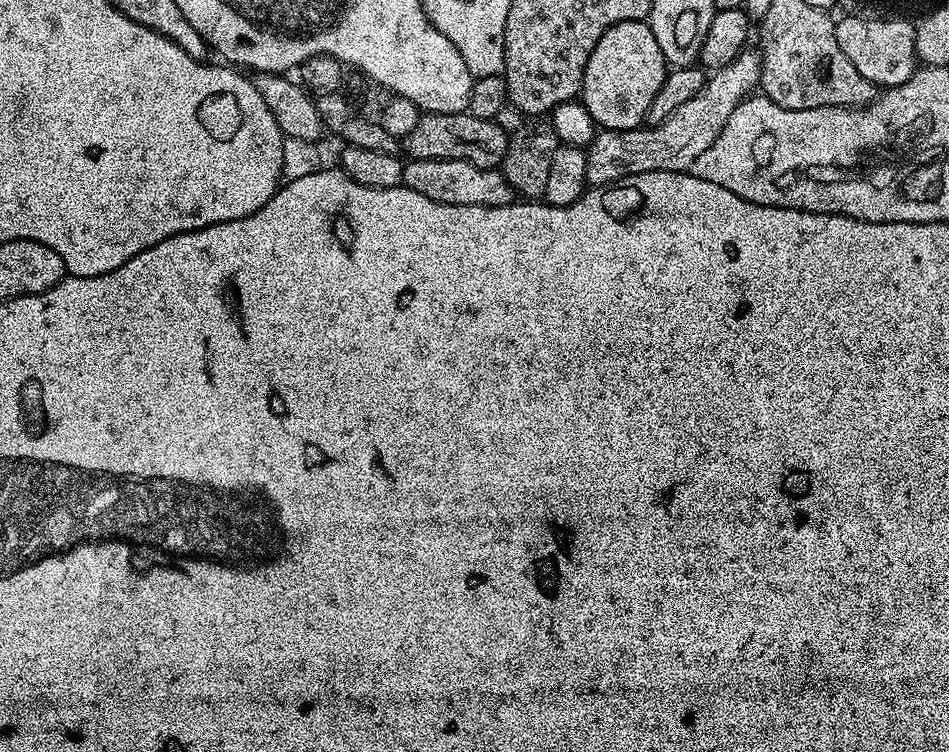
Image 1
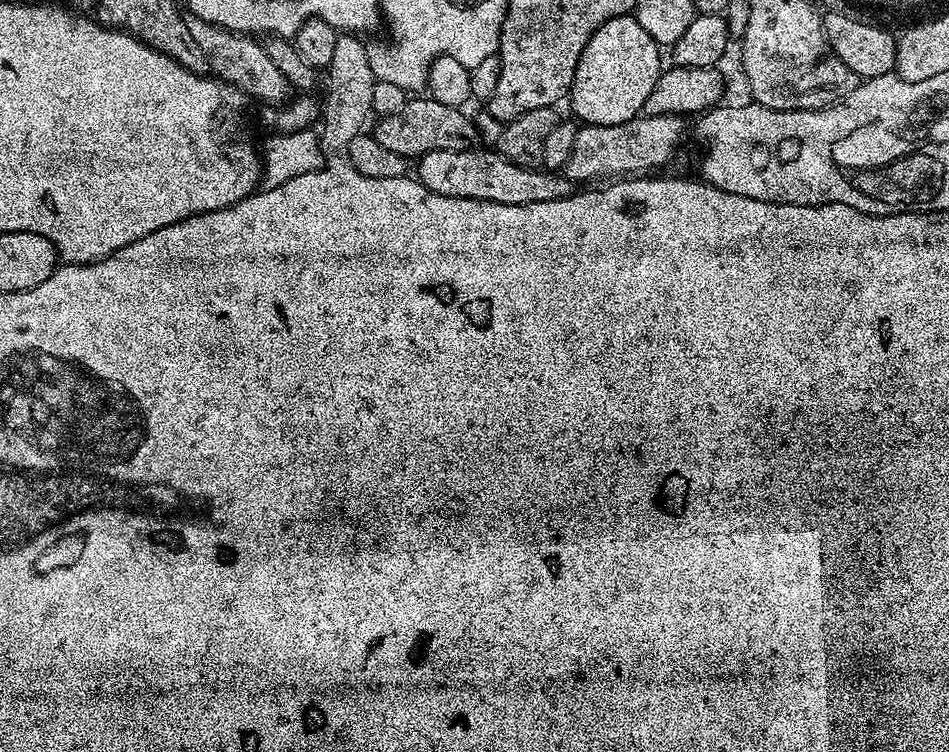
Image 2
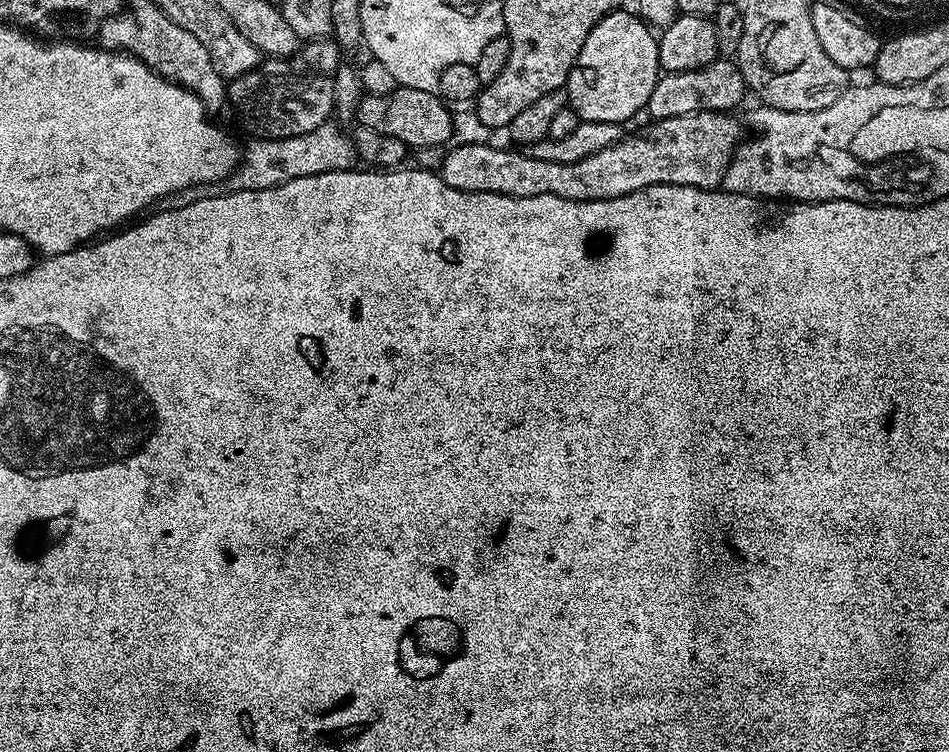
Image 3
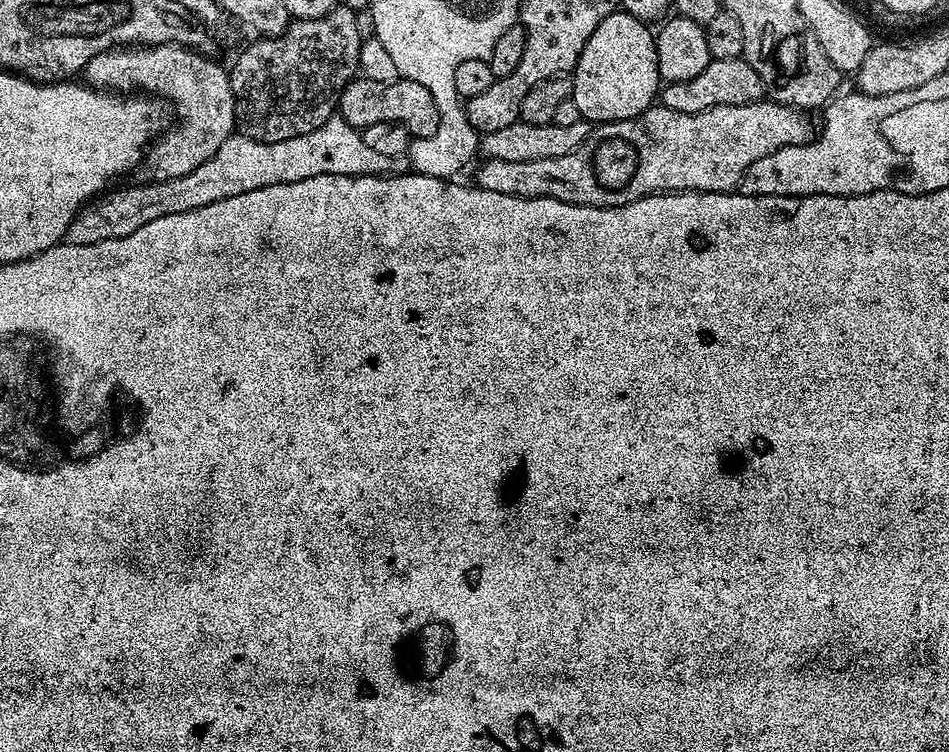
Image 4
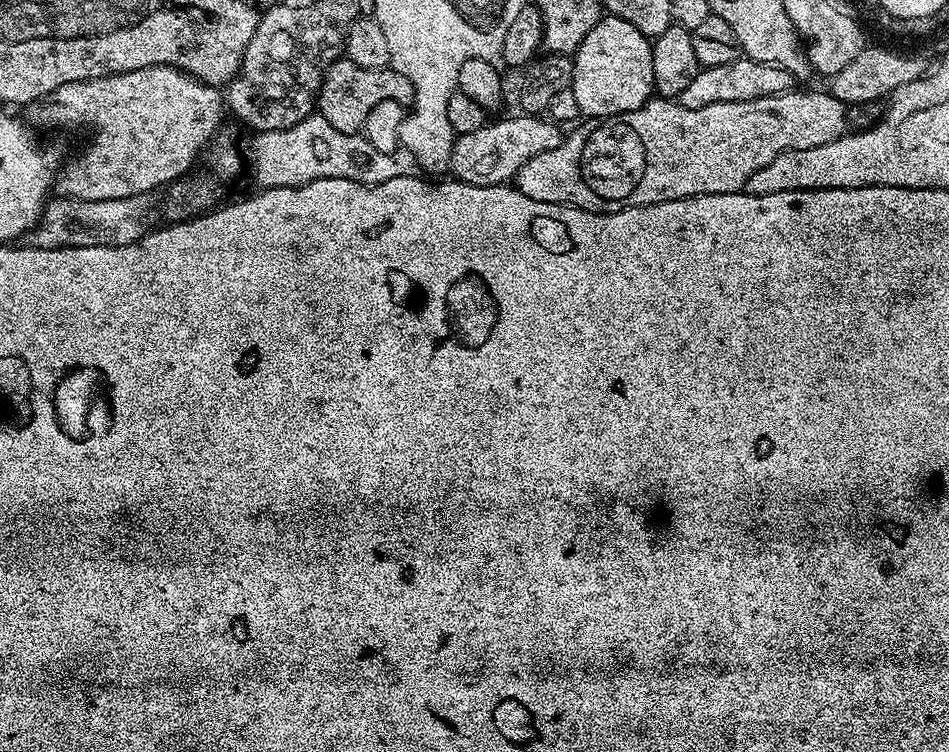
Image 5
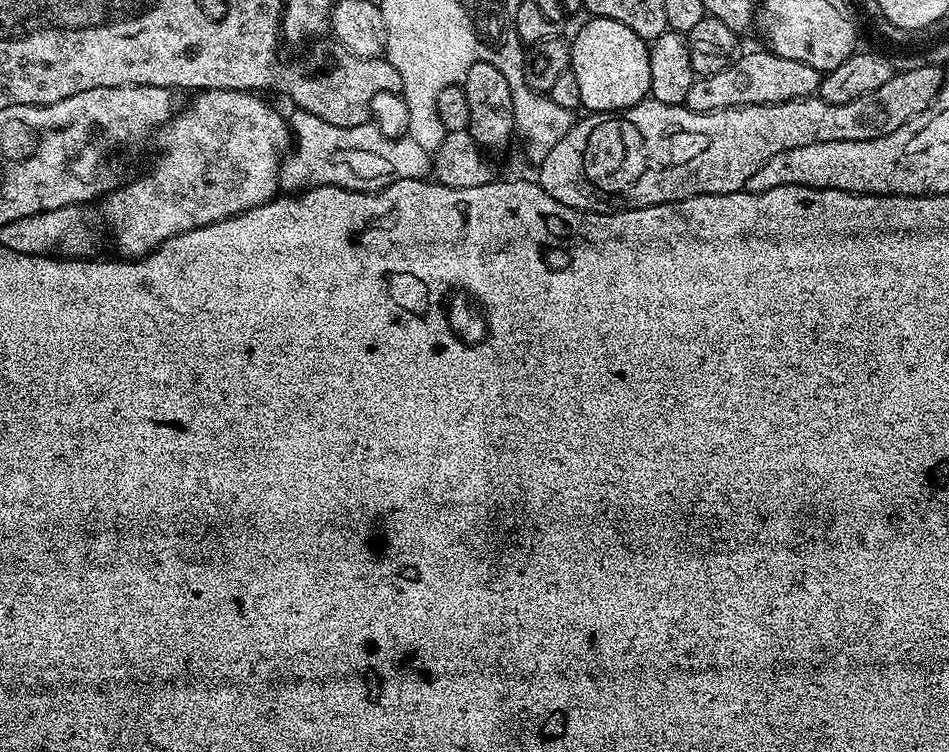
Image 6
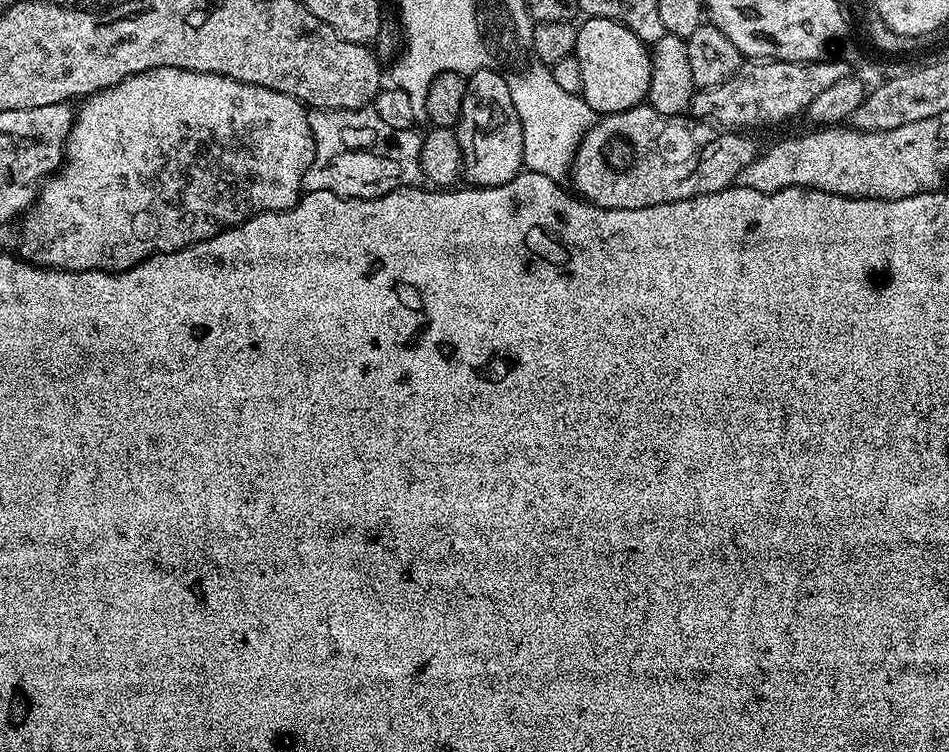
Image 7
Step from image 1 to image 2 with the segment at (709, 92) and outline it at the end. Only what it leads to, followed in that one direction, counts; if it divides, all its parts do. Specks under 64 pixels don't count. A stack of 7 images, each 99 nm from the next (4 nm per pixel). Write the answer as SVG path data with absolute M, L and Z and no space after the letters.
M647 114L635 116L632 120L614 126L584 124L576 129L574 150L564 164L563 175L573 182L579 182L579 180L596 180L592 182L600 182L603 181L600 180L603 176L628 178L633 174L648 174L653 170L661 169L658 167L666 163L675 154L676 147L679 146L680 139L684 136L684 124L686 124L686 120L683 116L649 116Z

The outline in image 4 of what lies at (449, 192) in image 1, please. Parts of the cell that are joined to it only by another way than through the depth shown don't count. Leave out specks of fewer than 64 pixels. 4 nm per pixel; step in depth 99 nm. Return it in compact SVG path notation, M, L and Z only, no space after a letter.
M762 99L746 106L714 106L710 110L702 110L698 114L678 114L678 110L670 110L663 106L653 106L641 114L629 120L619 120L593 127L589 131L588 137L570 154L562 154L558 158L538 158L530 162L502 162L501 160L485 159L484 164L477 163L475 187L482 190L494 190L494 194L510 194L511 196L525 196L526 198L550 198L561 200L567 204L585 204L591 208L613 208L634 202L643 196L650 196L662 192L731 192L739 185L744 177L744 172L758 158L766 158L774 154L774 150L794 146L795 144L807 144L810 139L812 124L807 120L805 113L799 108L791 108L785 104L776 104L770 99Z

